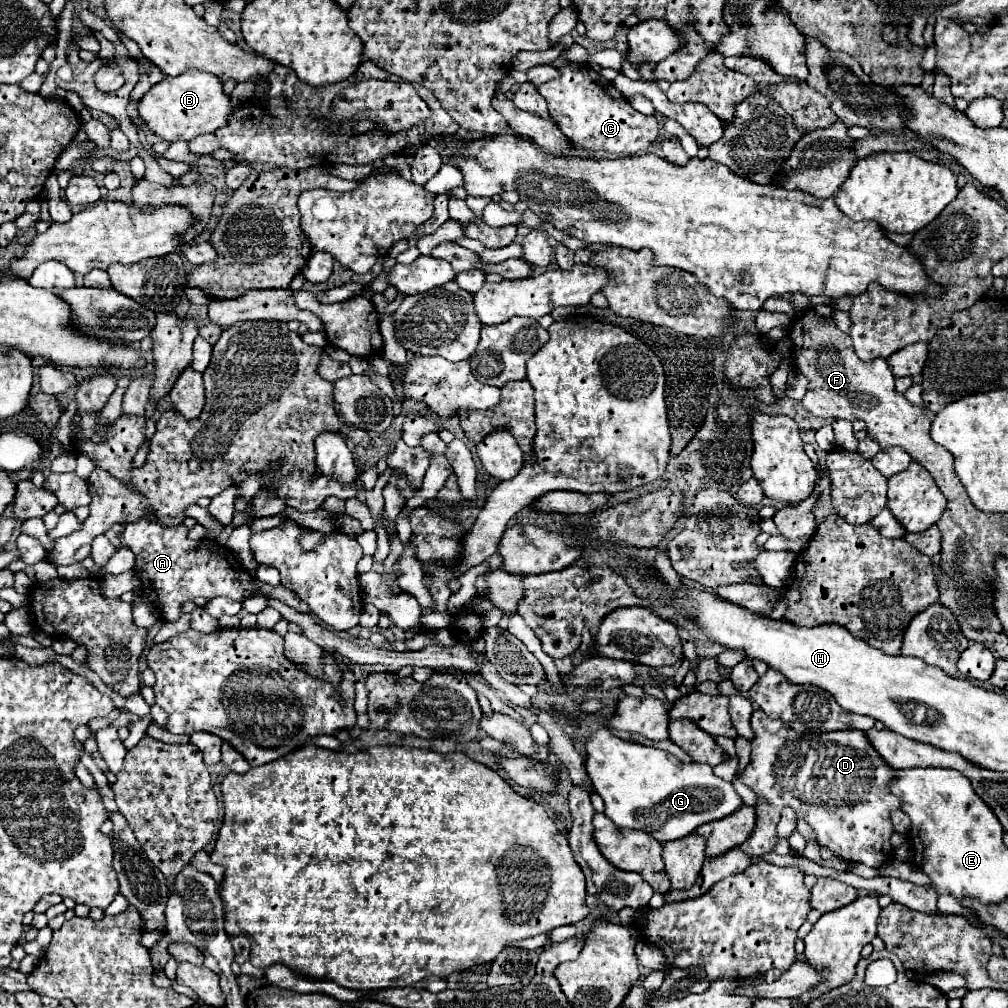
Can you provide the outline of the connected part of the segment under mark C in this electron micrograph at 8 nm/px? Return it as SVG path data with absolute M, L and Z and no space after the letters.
M570 63L560 69L562 75L558 79L546 81L540 85L540 95L548 101L548 111L552 113L554 121L558 123L560 131L576 143L580 149L592 149L592 151L608 151L612 155L636 155L640 151L646 151L646 147L658 137L658 121L654 115L638 113L628 99L614 87L614 83L600 77L596 71L590 69L590 65L578 65Z

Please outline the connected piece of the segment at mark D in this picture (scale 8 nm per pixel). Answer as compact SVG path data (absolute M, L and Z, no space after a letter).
M756 709L750 719L754 739L750 763L744 771L738 773L738 779L748 785L758 801L756 801L756 825L742 845L740 851L746 855L764 855L770 853L776 845L776 823L780 819L780 811L784 807L792 807L798 817L802 817L816 833L818 843L832 849L838 857L854 863L864 863L868 867L880 867L892 859L892 845L888 837L892 835L890 811L900 809L900 797L890 793L890 785L896 779L896 769L888 767L886 761L872 749L864 731L832 731L832 733L814 733L800 735L794 729L788 729L780 719L770 719L764 711Z

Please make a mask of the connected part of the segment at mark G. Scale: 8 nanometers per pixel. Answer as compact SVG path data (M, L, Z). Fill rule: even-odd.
M608 729L590 737L586 753L586 771L594 791L604 799L604 815L616 827L646 831L660 843L686 837L702 823L726 817L742 805L732 783L716 777L710 765L684 765L662 749L624 741Z

